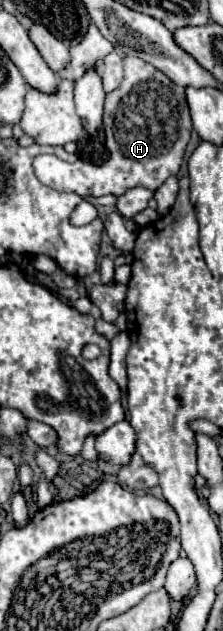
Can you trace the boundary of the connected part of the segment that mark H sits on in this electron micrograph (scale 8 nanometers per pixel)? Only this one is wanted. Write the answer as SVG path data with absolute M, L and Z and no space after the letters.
M128 56L124 58L124 80L120 88L106 96L102 128L108 134L108 146L112 152L108 162L102 166L94 166L84 160L70 164L52 154L42 154L34 160L36 178L54 190L74 192L80 196L120 196L134 186L156 190L168 176L178 174L192 134L184 88L174 84L152 64L136 56Z

